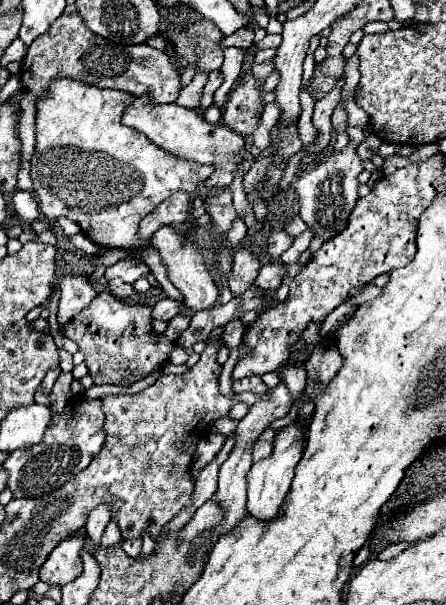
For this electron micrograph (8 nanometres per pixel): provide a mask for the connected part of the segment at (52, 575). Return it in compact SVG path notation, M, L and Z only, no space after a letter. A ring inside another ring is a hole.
M71 536L63 540L45 560L45 564L39 570L39 580L51 584L51 586L63 586L77 578L83 570L79 550L83 546L81 536Z

